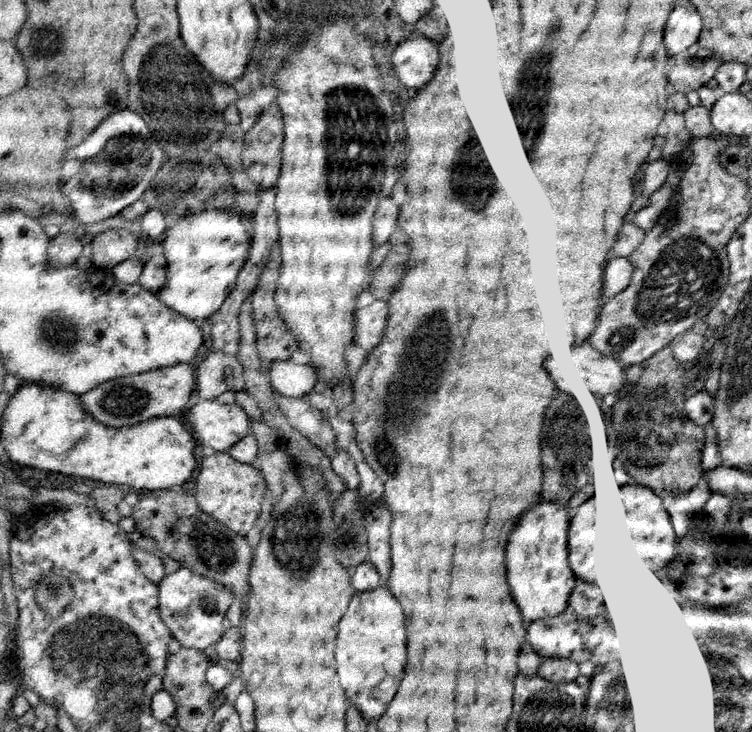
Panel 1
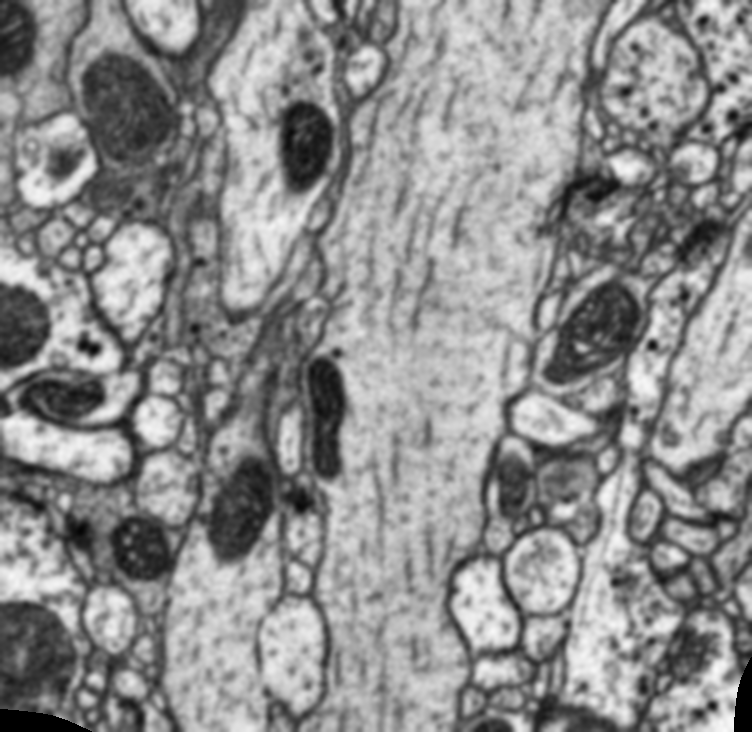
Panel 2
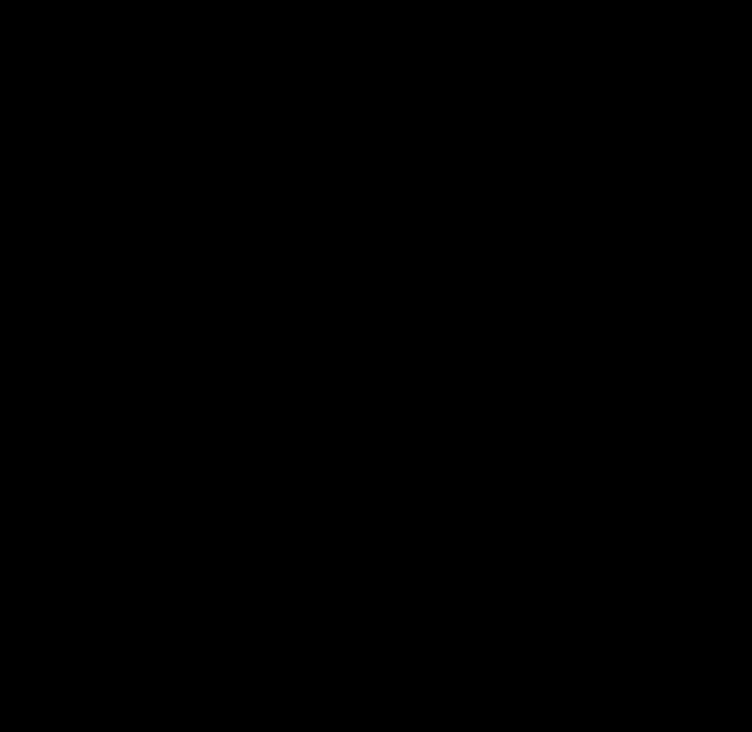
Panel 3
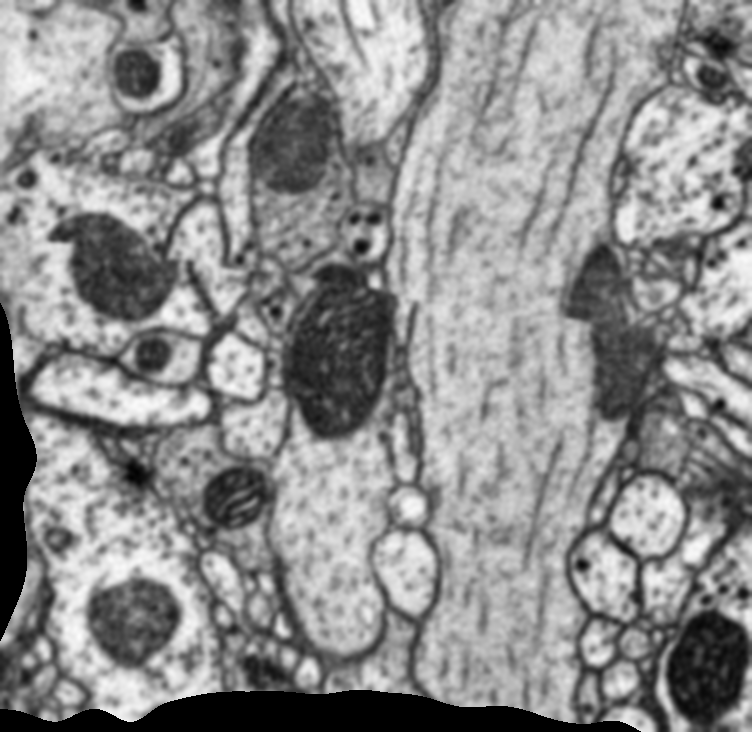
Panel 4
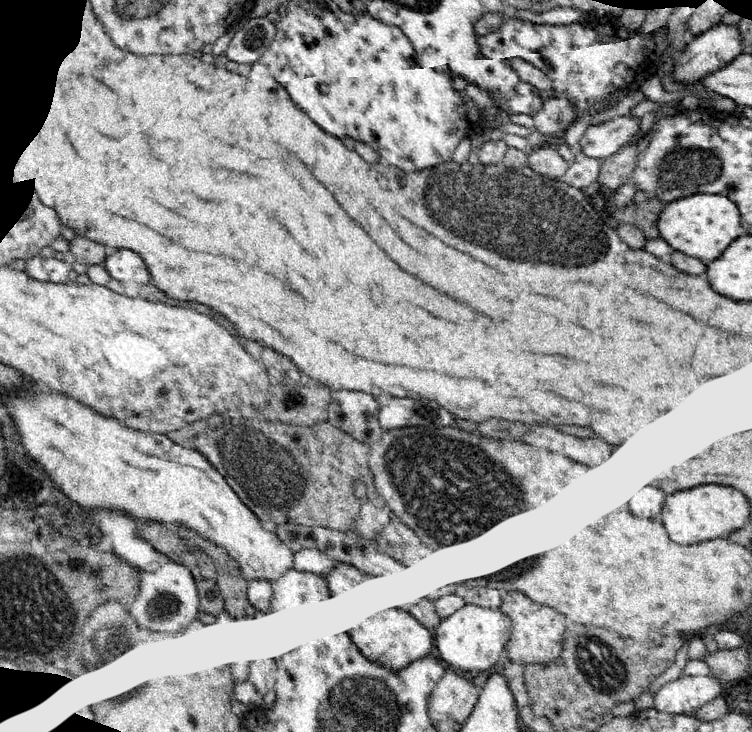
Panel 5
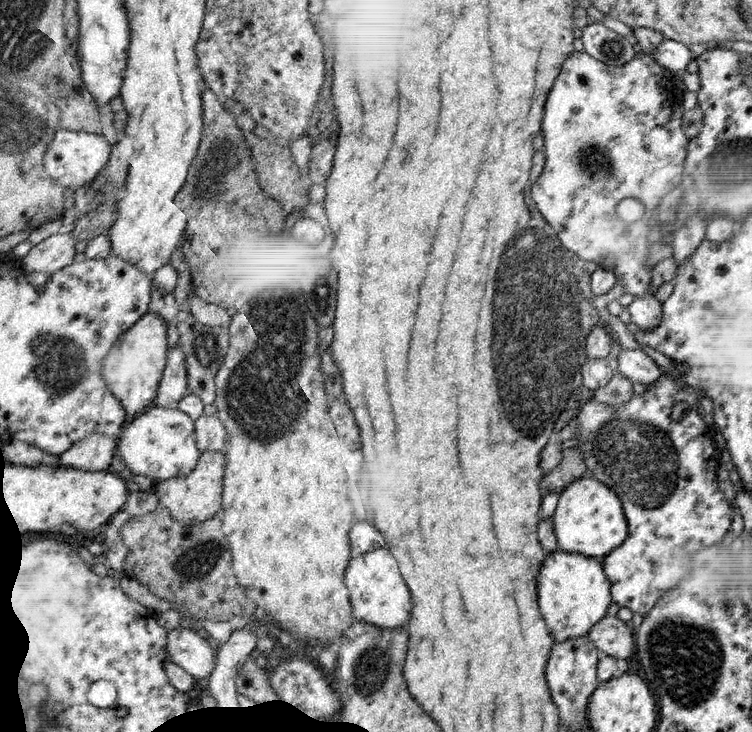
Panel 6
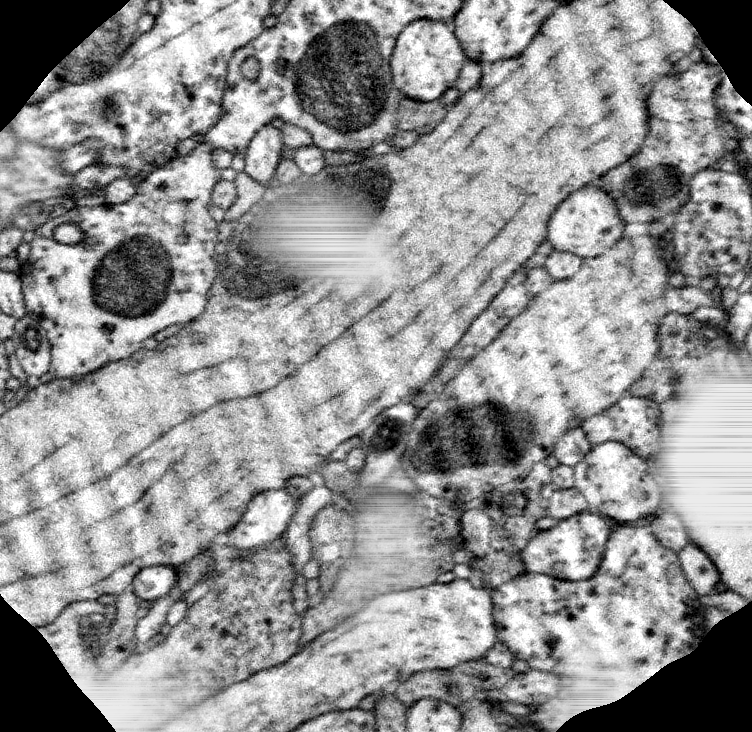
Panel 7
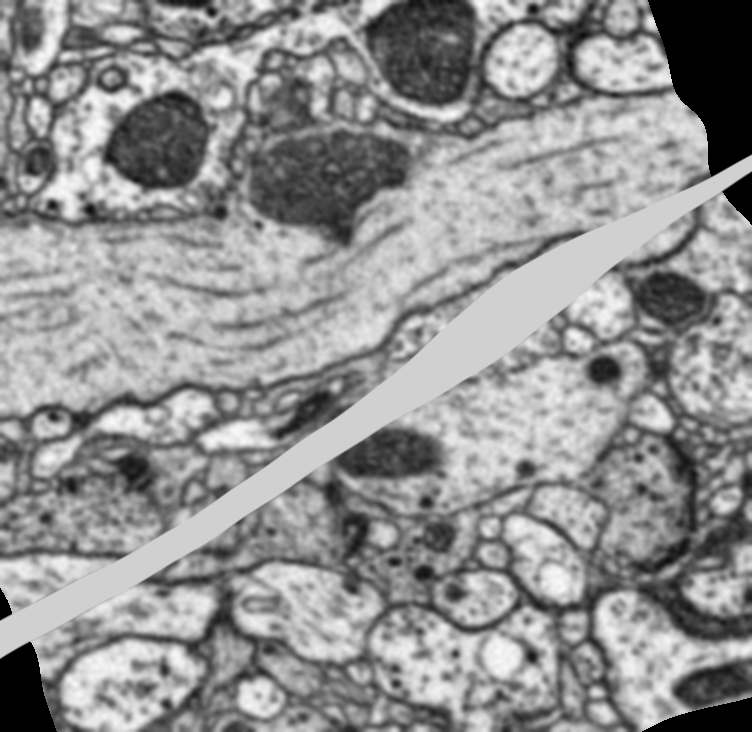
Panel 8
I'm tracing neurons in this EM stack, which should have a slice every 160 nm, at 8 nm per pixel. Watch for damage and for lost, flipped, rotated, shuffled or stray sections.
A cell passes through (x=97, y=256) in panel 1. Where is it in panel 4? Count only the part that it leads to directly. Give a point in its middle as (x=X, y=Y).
(x=140, y=164)

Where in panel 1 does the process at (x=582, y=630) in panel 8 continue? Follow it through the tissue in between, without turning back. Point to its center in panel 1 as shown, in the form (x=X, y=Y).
(x=169, y=392)

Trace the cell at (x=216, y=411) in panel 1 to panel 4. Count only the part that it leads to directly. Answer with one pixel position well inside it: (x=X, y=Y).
(x=236, y=367)

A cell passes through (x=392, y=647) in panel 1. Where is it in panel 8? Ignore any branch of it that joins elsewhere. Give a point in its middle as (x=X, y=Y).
(x=607, y=303)

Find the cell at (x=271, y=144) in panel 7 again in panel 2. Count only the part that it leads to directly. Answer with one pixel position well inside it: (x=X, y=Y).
(x=667, y=559)

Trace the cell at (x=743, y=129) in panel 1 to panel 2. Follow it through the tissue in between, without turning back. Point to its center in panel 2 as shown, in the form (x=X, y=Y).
(x=632, y=167)

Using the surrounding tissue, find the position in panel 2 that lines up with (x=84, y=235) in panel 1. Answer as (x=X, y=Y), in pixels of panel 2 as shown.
(x=34, y=230)

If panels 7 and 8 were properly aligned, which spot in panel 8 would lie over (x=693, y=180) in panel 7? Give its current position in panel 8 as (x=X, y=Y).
(x=728, y=308)

